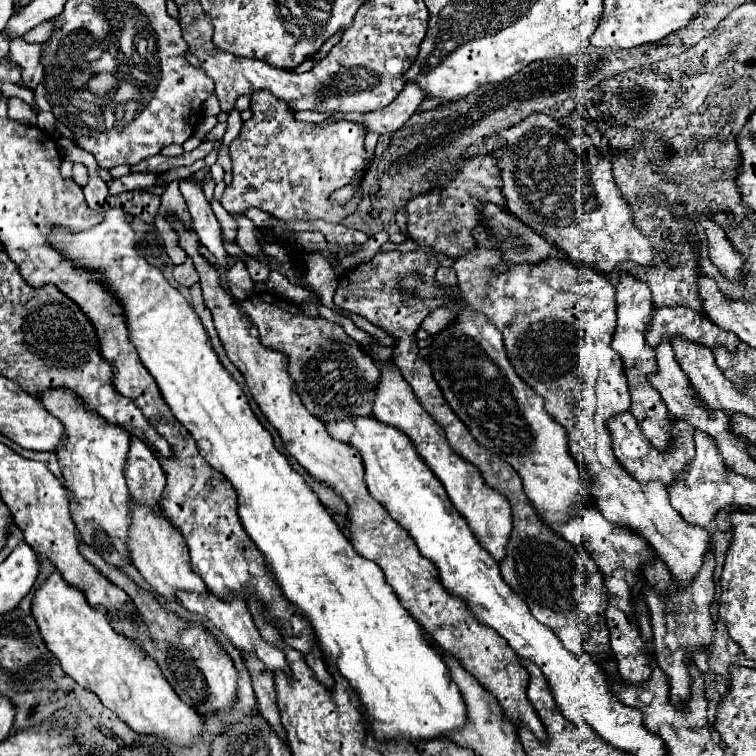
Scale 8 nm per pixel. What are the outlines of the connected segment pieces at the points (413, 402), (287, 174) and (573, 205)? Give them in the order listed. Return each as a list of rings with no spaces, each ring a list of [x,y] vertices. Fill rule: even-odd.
[[[373,358],[373,360],[377,364],[381,364],[381,378],[379,378],[379,384],[375,388],[375,398],[373,398],[373,416],[377,420],[385,422],[385,424],[391,424],[391,426],[403,430],[413,440],[417,452],[427,462],[427,466],[433,470],[433,474],[443,482],[453,506],[469,522],[469,526],[475,532],[481,546],[495,560],[503,560],[505,544],[509,540],[509,532],[511,532],[511,524],[513,524],[511,506],[509,506],[507,498],[503,494],[499,494],[497,490],[489,488],[485,484],[481,472],[471,462],[461,458],[449,446],[443,428],[421,406],[421,402],[417,402],[417,396],[413,394],[413,388],[403,380],[399,370],[393,366],[393,362],[391,360],[377,360],[377,358]]]
[[[267,90],[251,95],[250,109],[255,116],[263,118],[243,122],[241,134],[229,146],[233,180],[221,196],[221,206],[229,214],[245,214],[249,208],[259,208],[289,222],[325,220],[343,224],[361,202],[359,176],[369,164],[365,128],[347,120],[335,120],[327,126],[299,122],[293,118],[293,110],[287,102]],[[347,184],[357,184],[353,200],[343,206],[333,204],[329,196]]]
[[[533,114],[499,136],[503,138],[503,152],[497,156],[503,170],[503,194],[507,198],[507,208],[523,224],[563,250],[575,264],[585,264],[599,272],[611,272],[619,260],[653,264],[653,244],[649,244],[649,238],[641,236],[641,232],[635,232],[629,204],[625,204],[621,192],[617,192],[613,184],[611,166],[601,152],[597,152],[587,134],[567,130],[549,116]]]

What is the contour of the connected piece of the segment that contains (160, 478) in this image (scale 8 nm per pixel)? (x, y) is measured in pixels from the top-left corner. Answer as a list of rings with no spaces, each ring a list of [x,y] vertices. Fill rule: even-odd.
[[[131,436],[129,456],[123,470],[131,496],[141,504],[159,506],[159,496],[165,486],[165,474],[151,448],[135,436]]]

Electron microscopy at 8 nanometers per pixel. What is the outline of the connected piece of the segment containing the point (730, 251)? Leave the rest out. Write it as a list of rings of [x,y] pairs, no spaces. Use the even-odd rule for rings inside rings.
[[[701,216],[699,222],[709,236],[711,260],[719,266],[719,270],[725,274],[725,278],[739,280],[741,278],[741,274],[739,274],[741,272],[741,256],[737,256],[735,248],[729,244],[729,240],[725,238],[725,232],[721,228],[717,228],[717,224],[707,220],[707,216]]]

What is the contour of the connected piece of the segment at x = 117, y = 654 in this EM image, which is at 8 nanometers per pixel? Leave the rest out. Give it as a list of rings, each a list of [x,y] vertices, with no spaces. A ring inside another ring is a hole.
[[[53,572],[35,592],[31,614],[37,622],[45,646],[59,660],[61,668],[83,688],[95,692],[101,702],[117,712],[135,732],[161,734],[175,744],[195,744],[203,722],[165,680],[157,662],[147,656],[133,640],[117,634],[107,622],[103,608],[89,606],[85,594],[67,584],[59,572]]]

